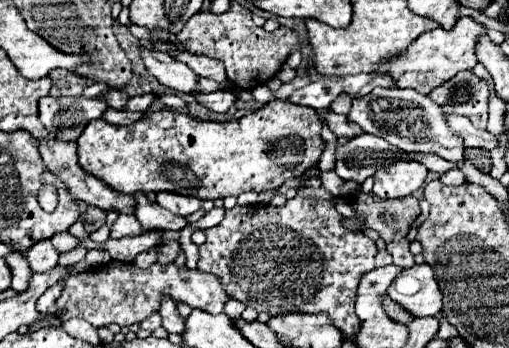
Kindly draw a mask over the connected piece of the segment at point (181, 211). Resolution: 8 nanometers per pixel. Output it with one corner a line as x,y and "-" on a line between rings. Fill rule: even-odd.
162,191
158,193
158,205
172,211
172,213
178,213
182,217
198,211
202,207
202,201
198,201
198,197
184,197
180,193
170,193
170,191

